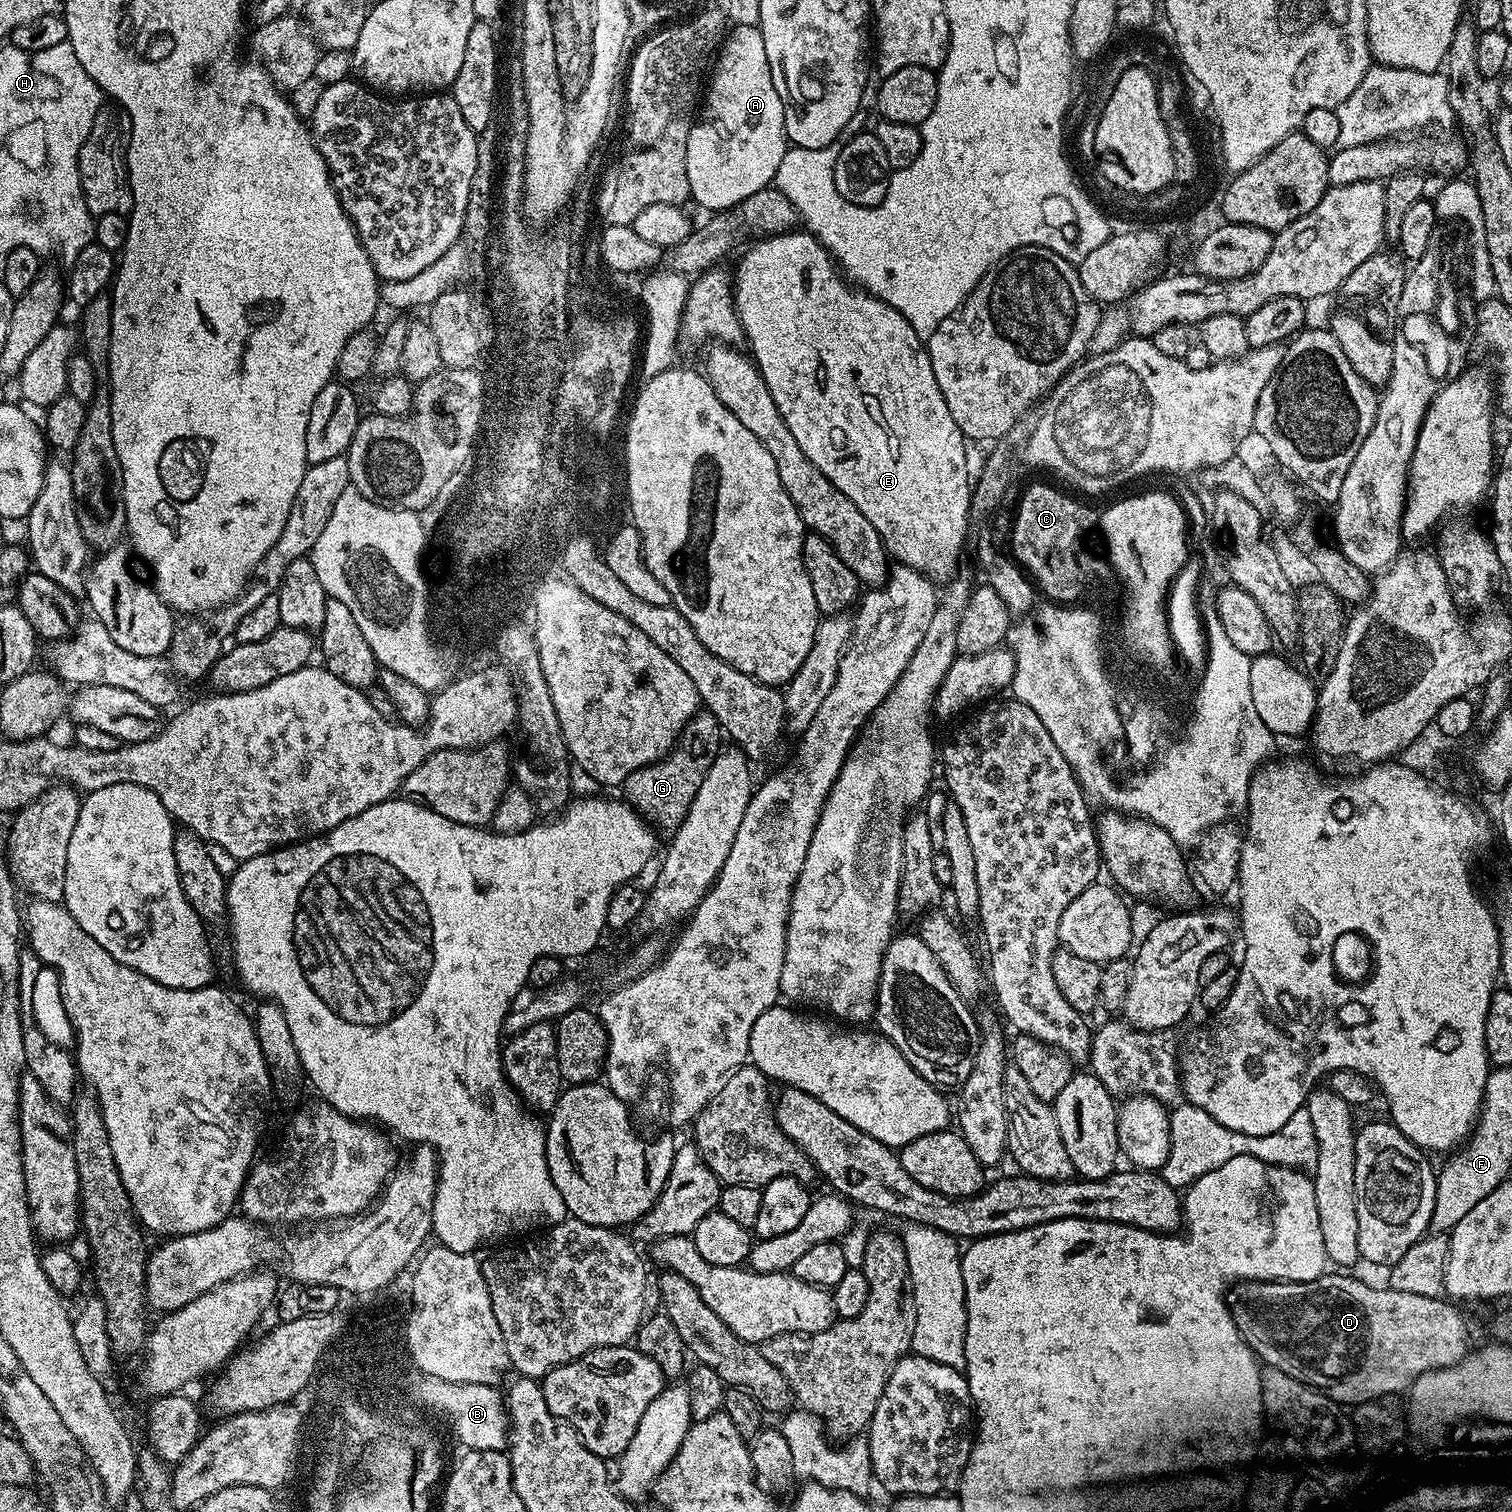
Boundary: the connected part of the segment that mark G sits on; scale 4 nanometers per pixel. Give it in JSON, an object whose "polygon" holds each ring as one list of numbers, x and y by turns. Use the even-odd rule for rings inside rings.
{"polygon":[[707,710,697,711,687,726,680,731,680,739,672,745,671,752,662,760,639,768,624,779,623,799,631,804,649,824,657,829,665,828,671,834,686,818,688,807,694,802,694,794,706,778,706,770,722,751,722,729,720,723]]}

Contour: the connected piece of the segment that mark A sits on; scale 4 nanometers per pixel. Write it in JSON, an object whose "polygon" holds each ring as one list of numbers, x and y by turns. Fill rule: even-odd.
{"polygon":[[729,27,706,84,702,118,693,123,690,138,686,138,686,178,690,178,691,199,708,208,709,213,732,208,775,181,789,147,784,135,782,98,778,98,774,78,770,78,766,42,762,42,759,27]]}

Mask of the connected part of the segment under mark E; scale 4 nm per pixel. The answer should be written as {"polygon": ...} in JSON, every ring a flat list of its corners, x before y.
{"polygon":[[791,230,783,232,780,235,765,236,748,245,750,246,745,250,744,257,740,260,740,265,737,266,736,272,734,271,736,312,740,316,740,325,744,327,746,344,752,347,752,349,750,349,750,355,752,359,755,360,756,366,760,369,762,378,770,390,770,398,774,398,774,406,778,406,778,414,782,414,786,426,790,426,790,434,794,434,794,439,798,442,798,446,802,446,802,454,806,454,806,458,810,458,810,462,814,462,814,466,818,466,818,470,822,470,822,474,826,474,826,478,830,478,830,482,834,482,834,486,838,486,838,490,842,490,842,494,846,494,846,498,850,498,850,502,854,502,854,506,858,506,858,510,862,510,862,514,866,514,866,518,870,518,870,526,874,526,874,530,878,530,884,547,888,549,889,557,891,557,893,561,923,572,931,577,933,581,947,581,949,577,955,573,952,571,955,570,956,563,960,560,960,551,963,550,964,539,968,536,968,516,970,517,970,513,972,512,973,481,970,479,970,476,968,480,968,452,964,449,966,438,962,434,962,430,958,430,958,422,954,422,954,417,950,415,950,406,946,406,946,398,942,398,942,390,938,390,938,378,934,378,934,366,930,366,930,358,928,357,925,341,918,338,914,326,910,326,910,322,906,322,906,318,902,314,898,314,898,310,894,310,894,306,882,302,877,296,872,296,870,293,849,283,842,275,832,255,822,247,819,240,817,240,811,232,807,230]]}

